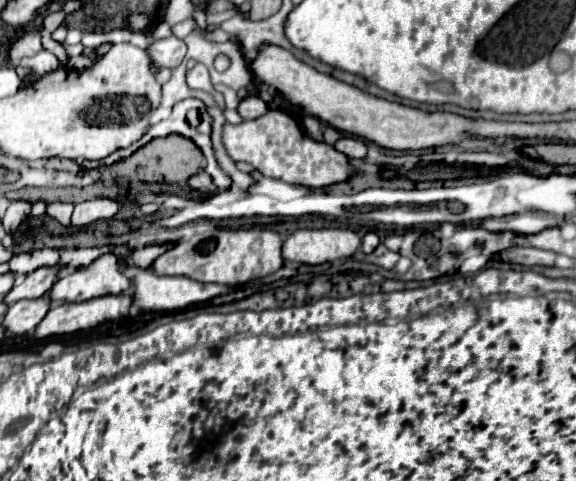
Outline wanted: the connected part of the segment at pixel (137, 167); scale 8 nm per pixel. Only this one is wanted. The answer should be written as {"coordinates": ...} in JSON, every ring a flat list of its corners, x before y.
{"coordinates":[[173,134,173,136,165,136,161,140,153,140,153,144,147,144,145,148,137,150,127,160,121,160,121,162,109,166,109,170,119,178,127,178,127,180,135,180,135,182,165,182,165,184,181,182,181,184,187,184,187,180,191,176,195,176,199,170,203,170,203,154,197,148,197,144,193,144,193,140]]}

